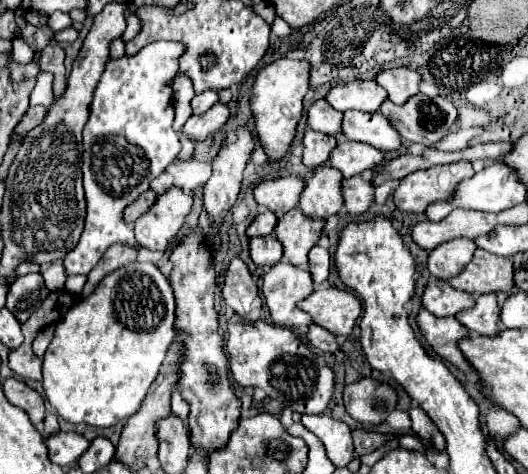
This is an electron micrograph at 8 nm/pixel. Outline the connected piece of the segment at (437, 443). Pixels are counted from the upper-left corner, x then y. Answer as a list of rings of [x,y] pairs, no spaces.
[[[418,406],[408,410],[408,412],[410,412],[410,418],[412,418],[412,430],[416,432],[416,436],[424,438],[424,440],[430,440],[436,450],[444,450],[446,448],[444,436],[436,428],[436,424],[430,420],[430,416],[422,408],[418,408]]]

